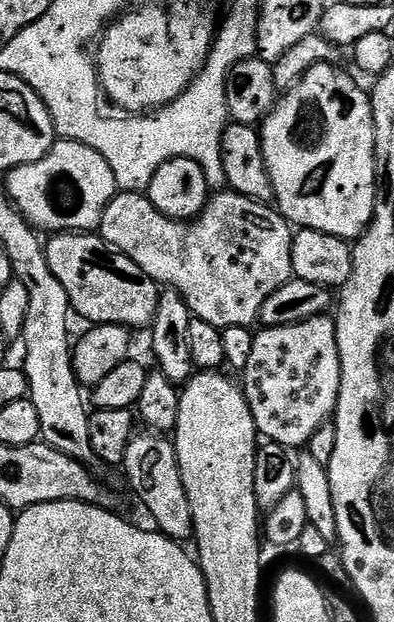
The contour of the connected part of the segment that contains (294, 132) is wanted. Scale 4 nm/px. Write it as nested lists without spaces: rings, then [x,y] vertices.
[[[329,62],[308,68],[301,80],[275,101],[269,116],[260,123],[260,133],[278,213],[295,227],[356,240],[368,228],[376,204],[372,104],[369,93],[338,68]]]

